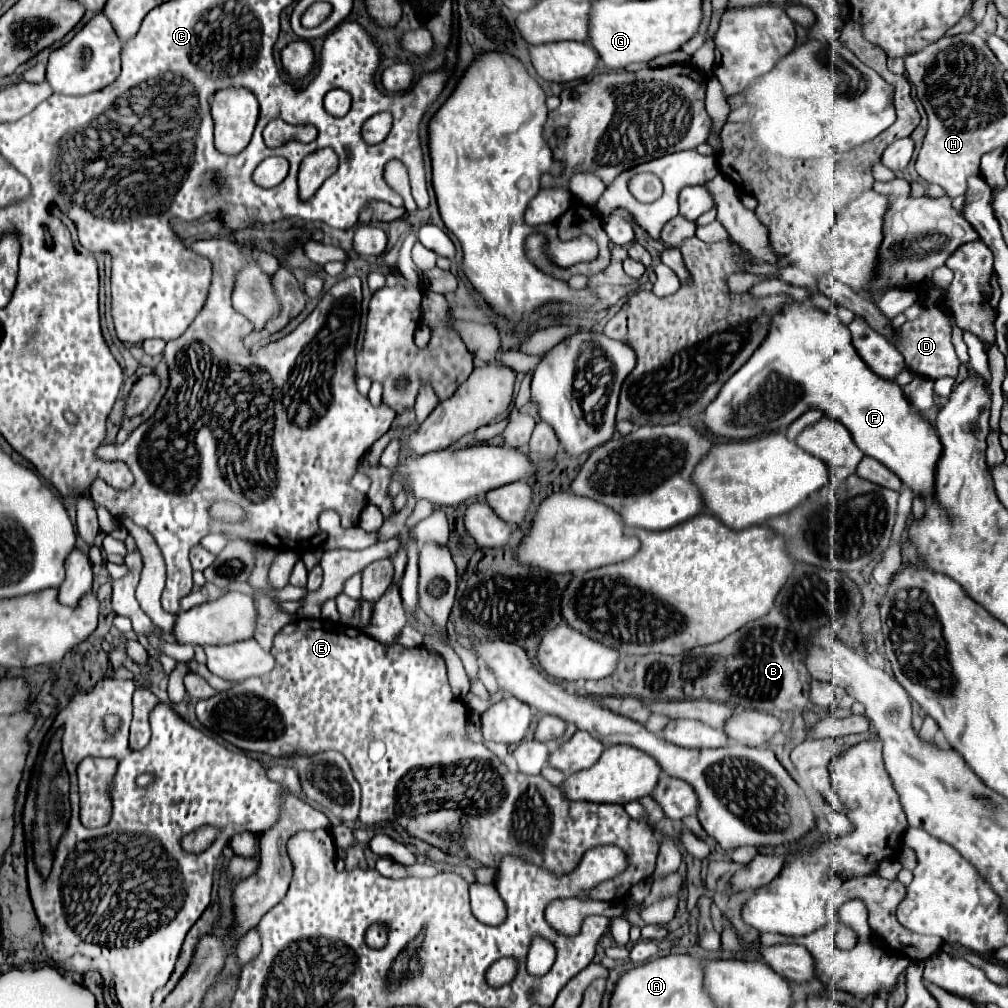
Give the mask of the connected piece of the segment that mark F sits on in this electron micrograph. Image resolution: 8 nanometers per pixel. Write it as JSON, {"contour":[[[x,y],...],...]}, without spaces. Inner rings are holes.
{"contour":[[[789,302],[773,316],[765,344],[707,406],[703,422],[717,436],[747,440],[787,428],[801,416],[801,402],[805,410],[819,408],[831,420],[839,420],[851,432],[859,450],[895,472],[903,484],[909,484],[913,494],[925,500],[933,496],[935,464],[941,456],[935,428],[911,412],[911,404],[897,382],[877,378],[867,370],[851,344],[849,328],[835,314],[821,308],[807,310],[803,304]]]}

